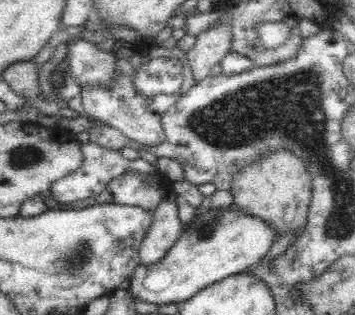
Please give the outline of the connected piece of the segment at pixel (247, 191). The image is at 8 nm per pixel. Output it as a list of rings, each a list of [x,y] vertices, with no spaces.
[[[279,148],[254,159],[231,179],[229,192],[233,202],[247,214],[266,220],[277,235],[290,231],[304,231],[312,198],[312,177],[307,164],[295,157],[291,150]]]

